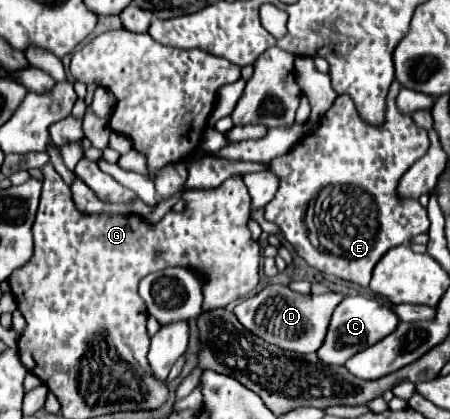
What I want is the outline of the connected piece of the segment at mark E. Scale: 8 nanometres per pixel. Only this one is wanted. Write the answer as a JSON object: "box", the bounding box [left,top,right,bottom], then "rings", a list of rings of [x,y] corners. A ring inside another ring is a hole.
{"box":[265,81,429,287],"rings":[[[393,81],[389,89],[389,113],[383,125],[367,125],[359,117],[359,113],[355,113],[355,103],[351,101],[351,97],[339,95],[333,107],[321,119],[317,133],[303,137],[295,149],[291,149],[289,153],[269,163],[271,171],[279,175],[281,185],[279,185],[277,195],[265,205],[265,219],[275,223],[281,229],[283,239],[311,267],[315,267],[321,273],[357,283],[361,287],[369,285],[375,263],[389,249],[411,241],[415,235],[429,233],[427,208],[424,208],[417,200],[399,200],[395,193],[401,173],[405,173],[415,161],[419,161],[419,157],[427,151],[427,145],[429,145],[427,131],[417,127],[411,117],[403,117],[397,111],[395,97],[399,89],[401,85]]]}

